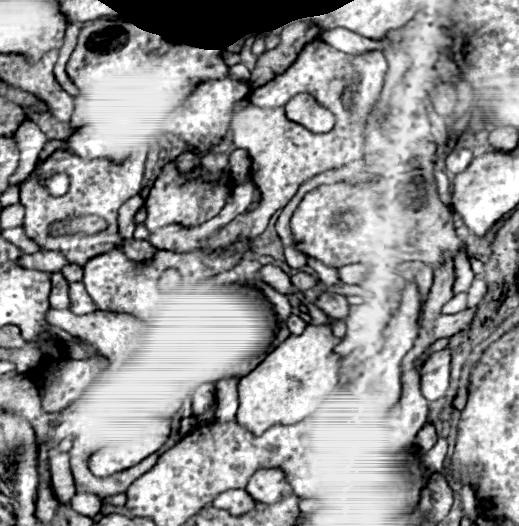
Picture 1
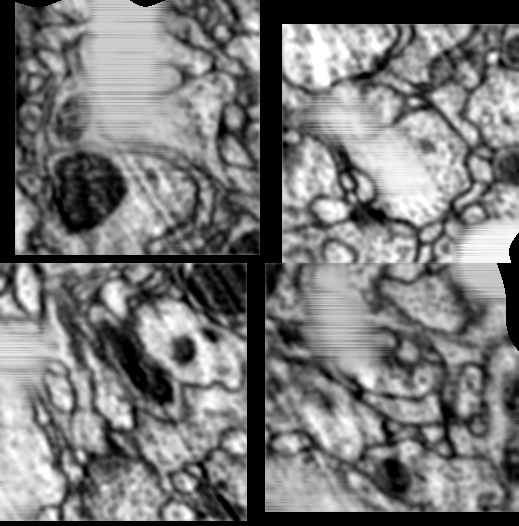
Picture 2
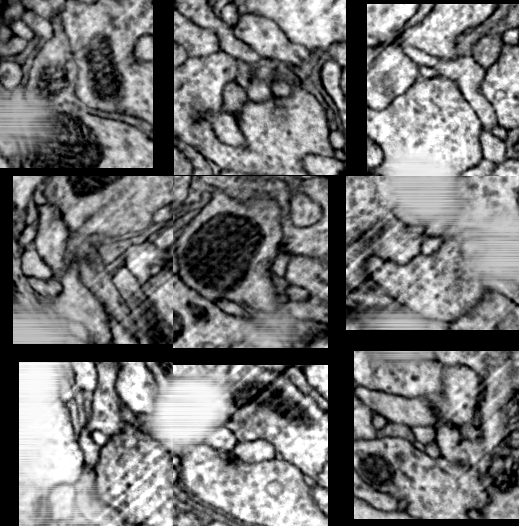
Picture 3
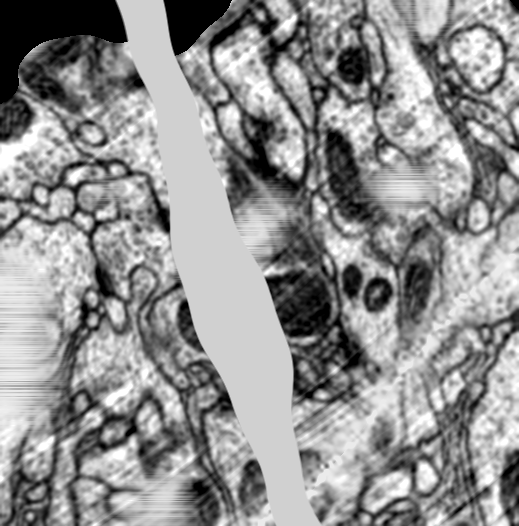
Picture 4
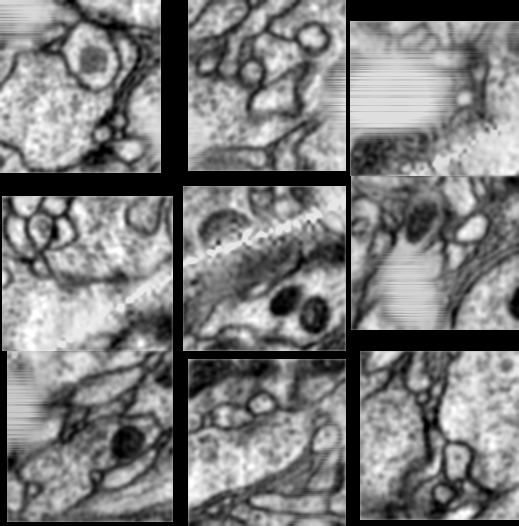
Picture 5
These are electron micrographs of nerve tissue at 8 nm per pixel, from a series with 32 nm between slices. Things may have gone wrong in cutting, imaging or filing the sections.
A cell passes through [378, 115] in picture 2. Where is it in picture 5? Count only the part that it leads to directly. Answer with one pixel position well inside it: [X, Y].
[92, 58]

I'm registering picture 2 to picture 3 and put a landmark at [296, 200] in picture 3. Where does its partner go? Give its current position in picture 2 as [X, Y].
[330, 244]

